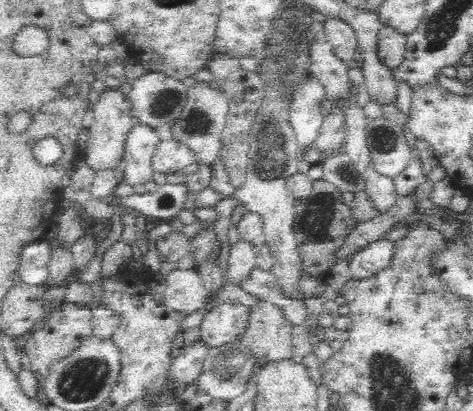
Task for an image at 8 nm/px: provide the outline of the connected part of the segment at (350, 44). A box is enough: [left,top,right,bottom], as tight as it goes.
[324,17,358,62]

